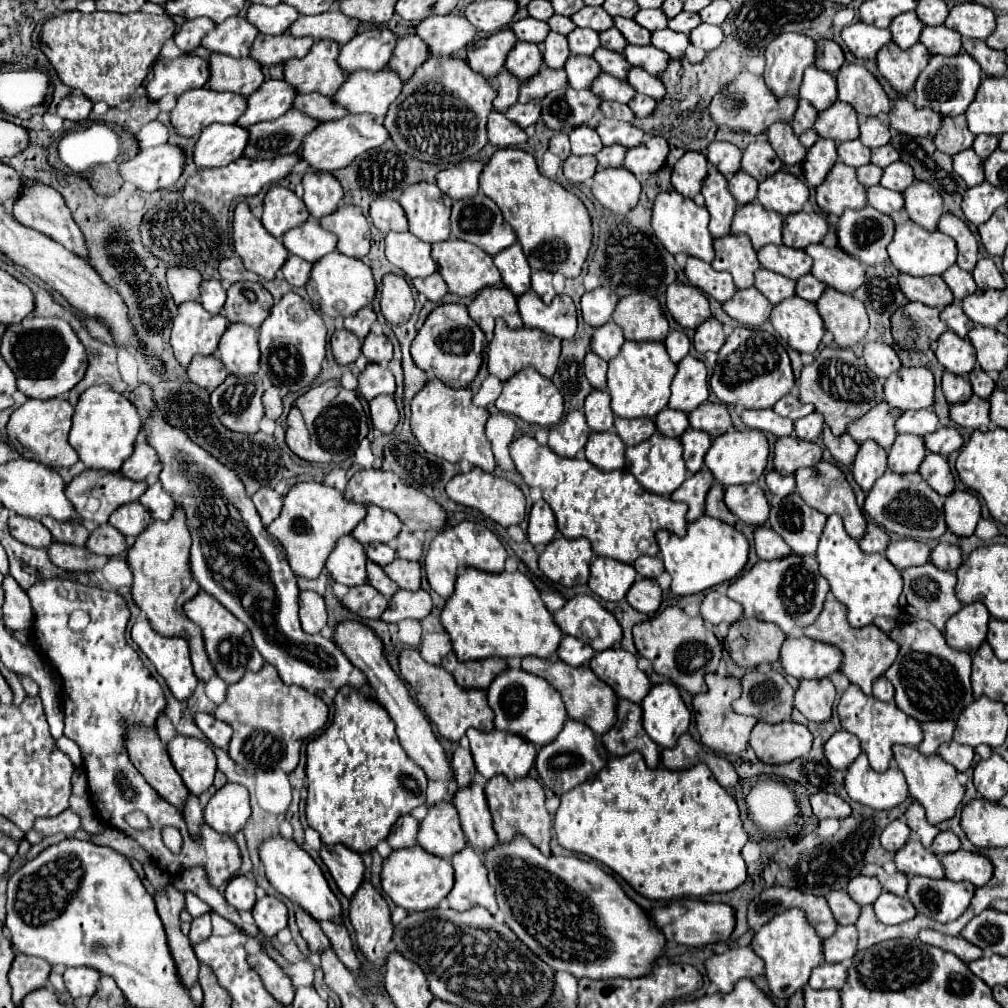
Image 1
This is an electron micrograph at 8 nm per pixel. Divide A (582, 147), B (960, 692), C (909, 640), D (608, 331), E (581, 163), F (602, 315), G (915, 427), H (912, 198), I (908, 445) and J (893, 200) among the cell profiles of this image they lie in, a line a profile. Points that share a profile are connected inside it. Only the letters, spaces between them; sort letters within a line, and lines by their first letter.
A
B C
D
E
F
G
H
I
J

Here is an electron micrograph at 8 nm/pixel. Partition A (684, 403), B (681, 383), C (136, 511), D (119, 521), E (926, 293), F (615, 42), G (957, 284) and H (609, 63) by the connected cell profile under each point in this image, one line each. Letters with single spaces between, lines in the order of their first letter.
A B
C D
E
F
G
H

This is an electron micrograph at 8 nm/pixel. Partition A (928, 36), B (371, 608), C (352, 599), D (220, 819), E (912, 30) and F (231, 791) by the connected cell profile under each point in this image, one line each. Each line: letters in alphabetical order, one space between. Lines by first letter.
A
B C
D F
E

